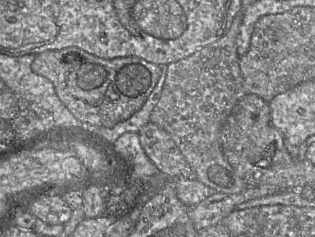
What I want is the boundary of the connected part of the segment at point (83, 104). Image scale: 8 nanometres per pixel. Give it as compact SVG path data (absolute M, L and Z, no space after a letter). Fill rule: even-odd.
M77 47L47 50L35 56L32 71L48 78L68 110L82 125L113 128L139 111L155 87L161 72L156 63L136 57L104 59Z

